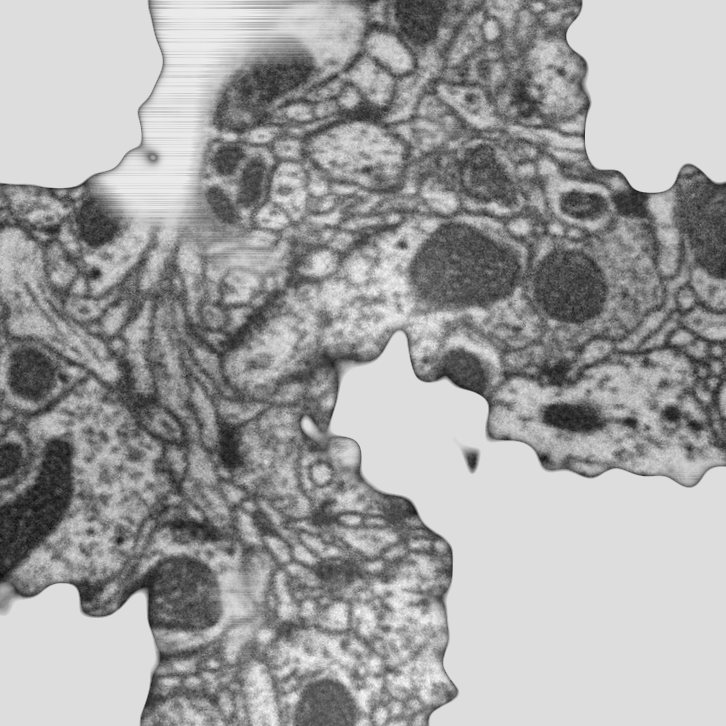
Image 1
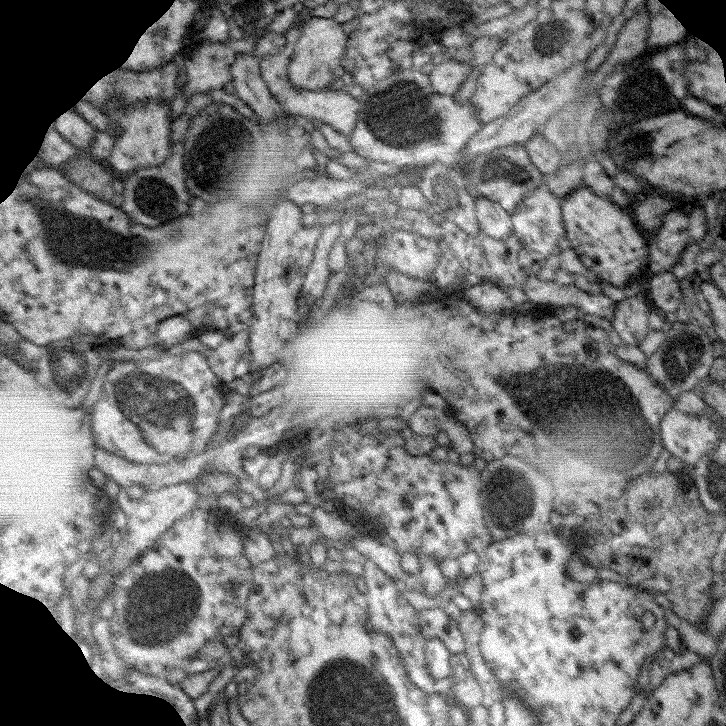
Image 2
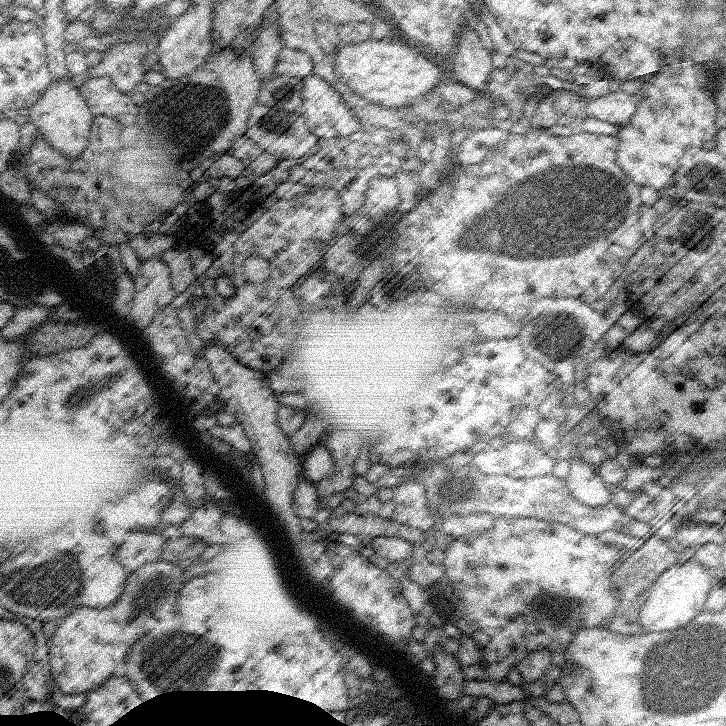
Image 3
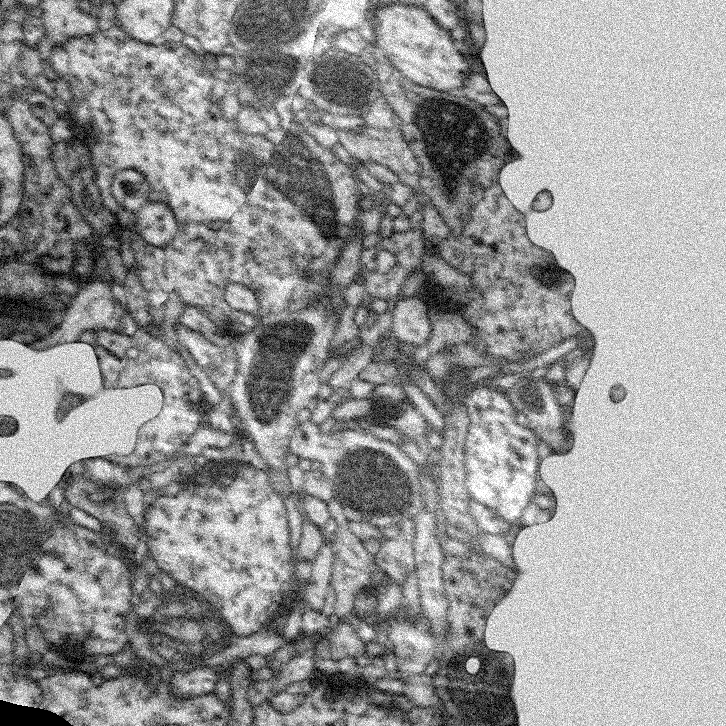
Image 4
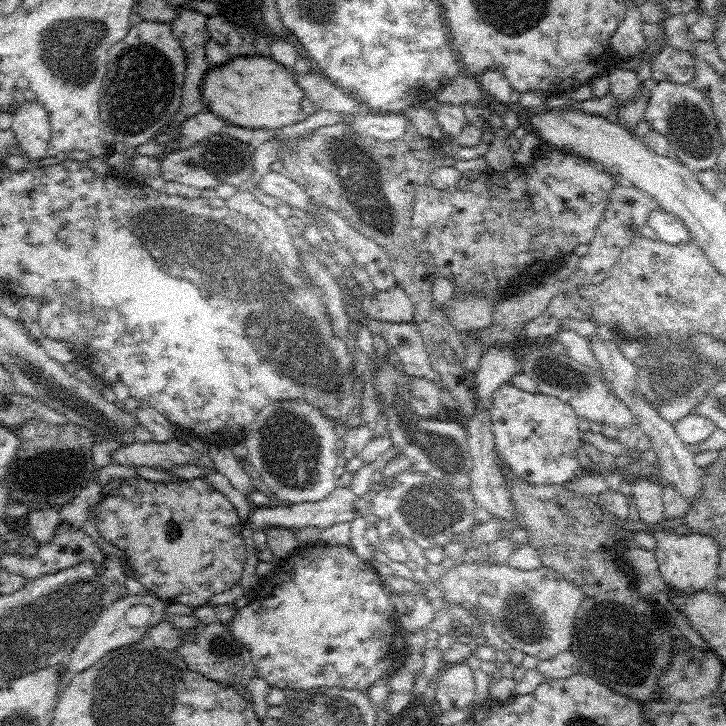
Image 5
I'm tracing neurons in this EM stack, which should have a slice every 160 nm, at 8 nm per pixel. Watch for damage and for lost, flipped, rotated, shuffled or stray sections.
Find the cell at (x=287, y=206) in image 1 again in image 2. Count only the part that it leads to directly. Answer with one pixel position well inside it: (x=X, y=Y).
(x=537, y=219)

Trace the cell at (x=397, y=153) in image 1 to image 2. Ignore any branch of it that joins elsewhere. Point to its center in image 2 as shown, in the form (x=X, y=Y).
(x=609, y=245)

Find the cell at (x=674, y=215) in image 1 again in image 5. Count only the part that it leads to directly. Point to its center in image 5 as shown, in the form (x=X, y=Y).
(x=685, y=116)

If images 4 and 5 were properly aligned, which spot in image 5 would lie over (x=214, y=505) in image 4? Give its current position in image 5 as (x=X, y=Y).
(x=304, y=603)

